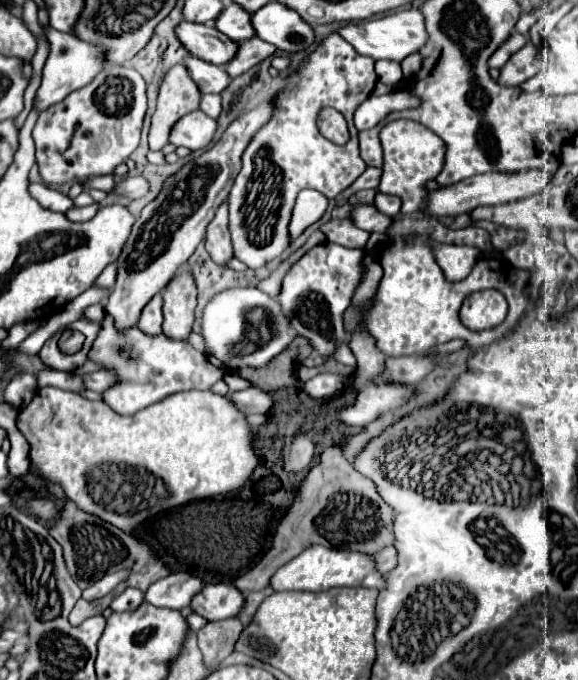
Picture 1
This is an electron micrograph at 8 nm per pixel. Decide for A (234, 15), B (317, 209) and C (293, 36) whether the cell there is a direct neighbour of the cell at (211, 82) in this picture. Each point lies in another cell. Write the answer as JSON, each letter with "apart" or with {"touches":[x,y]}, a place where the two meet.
{"A":"apart","B":"apart","C":"apart"}

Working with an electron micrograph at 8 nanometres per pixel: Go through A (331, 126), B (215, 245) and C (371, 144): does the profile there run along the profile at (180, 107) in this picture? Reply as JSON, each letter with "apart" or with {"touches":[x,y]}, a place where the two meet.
{"A":"apart","B":"apart","C":"apart"}

